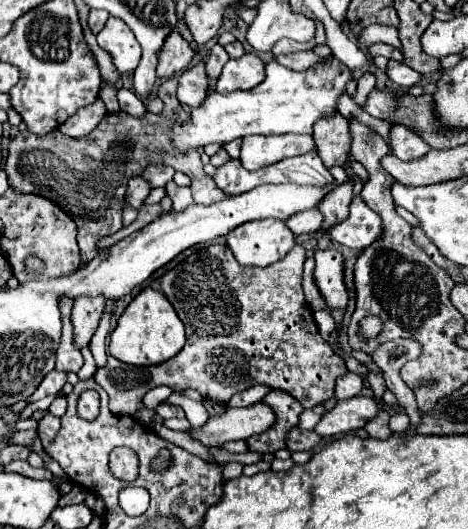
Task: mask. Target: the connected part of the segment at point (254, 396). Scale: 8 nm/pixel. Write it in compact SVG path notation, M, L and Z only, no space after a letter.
M255 385L247 391L241 391L241 393L235 393L231 397L231 407L249 407L249 405L255 405L259 403L267 393L271 391L269 385Z

